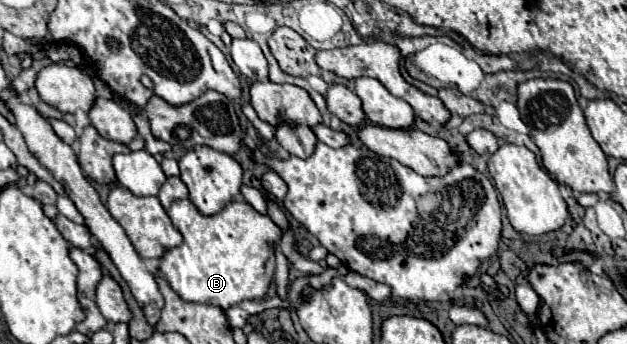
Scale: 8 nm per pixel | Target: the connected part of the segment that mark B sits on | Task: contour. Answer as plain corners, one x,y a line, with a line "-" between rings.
184,199
174,201
166,213
184,241
160,257
158,271
184,301
228,309
244,299
262,299
268,293
274,277
274,249
282,237
270,217
260,215
246,201
232,201
220,213
204,217

